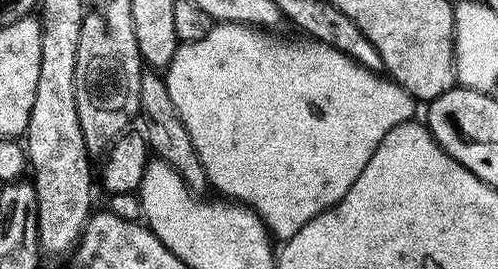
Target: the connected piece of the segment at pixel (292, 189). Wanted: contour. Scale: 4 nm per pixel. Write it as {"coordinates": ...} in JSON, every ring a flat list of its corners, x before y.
{"coordinates":[[217,22,207,34,207,38,199,38,199,42,180,45,163,76,167,90,171,94,171,102,175,102,175,110,179,118,183,118,183,126,187,126,187,134,191,134,195,154,199,154,199,162,203,162,206,181,212,187,214,184,221,191,218,193,222,197,238,204,247,204,255,209,261,215,270,233,281,242,299,234,299,230,303,230,303,226,307,226,307,222,311,222,311,218,315,218,320,212,334,208,343,198,343,194,347,194,347,190,355,186,355,178,363,174,363,166,371,162,371,154,375,154,379,142,383,142,383,138,387,138,387,134,391,134,395,126,406,124,408,120,414,119,413,111,419,108,418,101,414,100,413,95,403,90,403,86,389,79,388,75,364,68,347,54,326,44,304,43,300,44,297,40,276,40,273,34,252,24]]}

